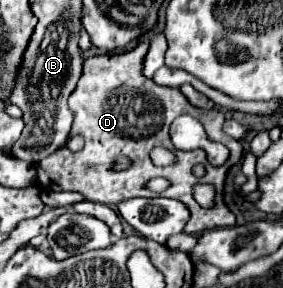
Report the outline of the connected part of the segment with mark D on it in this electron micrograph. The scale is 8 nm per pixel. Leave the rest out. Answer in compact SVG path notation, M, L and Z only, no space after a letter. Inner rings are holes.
M143 40L135 50L125 52L125 54L107 54L87 58L85 72L69 100L69 104L73 108L73 116L75 116L71 132L85 136L85 148L79 152L71 152L67 146L63 146L55 154L51 154L43 162L39 162L37 164L37 184L49 184L49 190L55 190L55 192L73 190L73 192L83 194L91 202L99 202L99 204L107 204L107 206L115 208L119 202L135 198L135 196L155 196L153 192L149 192L145 188L145 182L155 176L163 176L163 178L171 180L171 188L165 190L163 196L181 200L191 212L191 226L185 226L187 234L201 234L203 230L211 230L211 228L235 226L235 214L227 208L221 194L225 188L225 176L227 176L229 168L243 158L243 146L235 138L225 136L225 132L223 132L225 112L221 108L211 108L211 110L199 108L199 122L203 124L209 140L221 142L231 150L229 162L225 166L213 168L207 162L205 150L201 150L201 148L185 152L185 150L177 150L173 146L173 142L169 138L171 122L185 112L197 114L197 108L193 108L189 104L189 100L181 94L179 88L159 86L141 74L147 48L149 48L149 40ZM83 104L87 104L87 110L83 110ZM83 112L87 112L87 116ZM155 146L165 146L165 148L173 150L177 154L179 162L173 166L167 166L167 168L153 166L149 152ZM121 154L129 156L133 160L133 166L125 172L115 174L109 170L109 164L113 164L113 158L121 156ZM195 164L203 164L207 170L207 176L195 178L193 176ZM197 182L211 182L217 186L215 208L209 208L209 210L201 208L193 200L191 186Z

